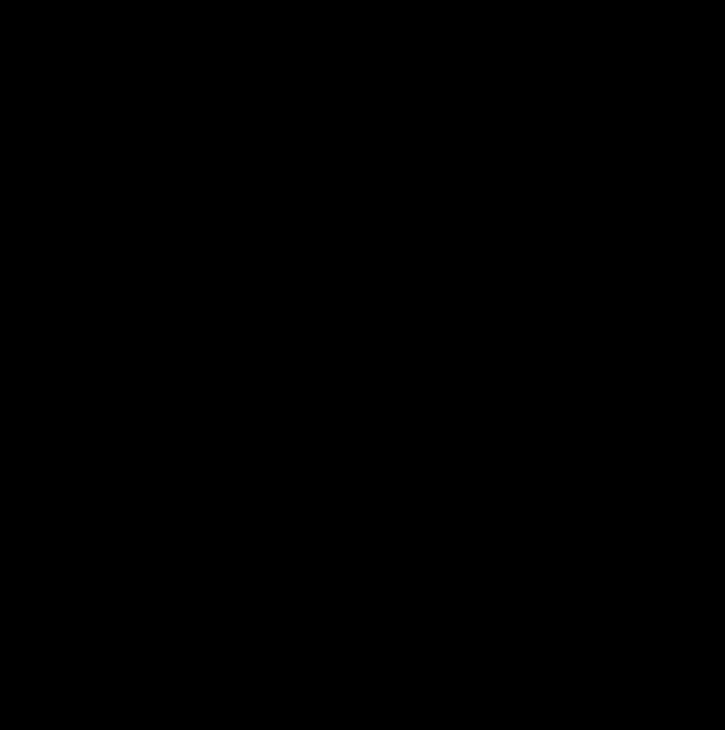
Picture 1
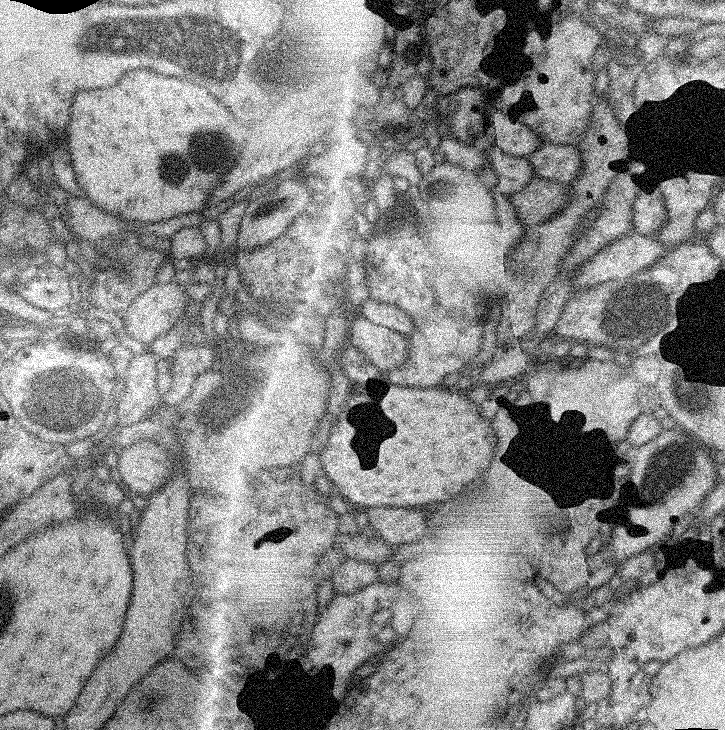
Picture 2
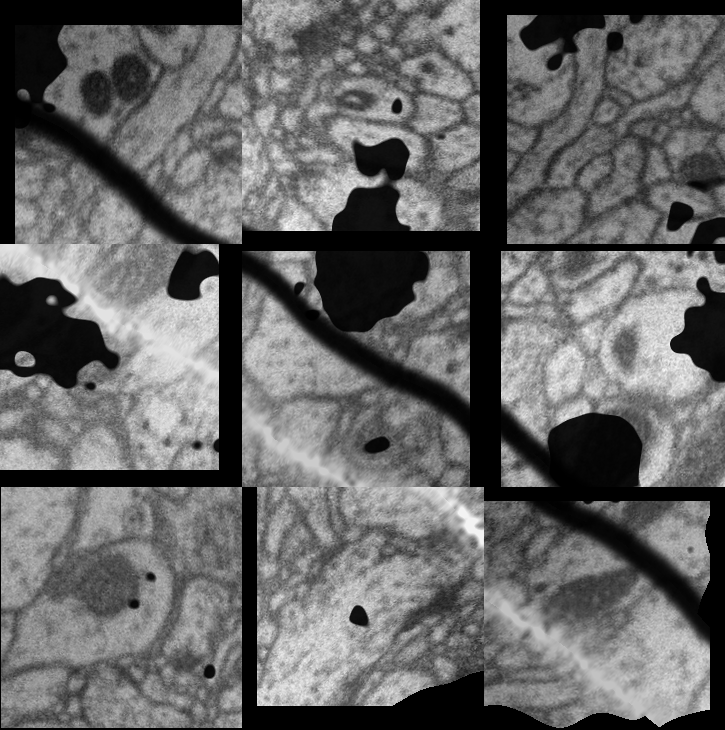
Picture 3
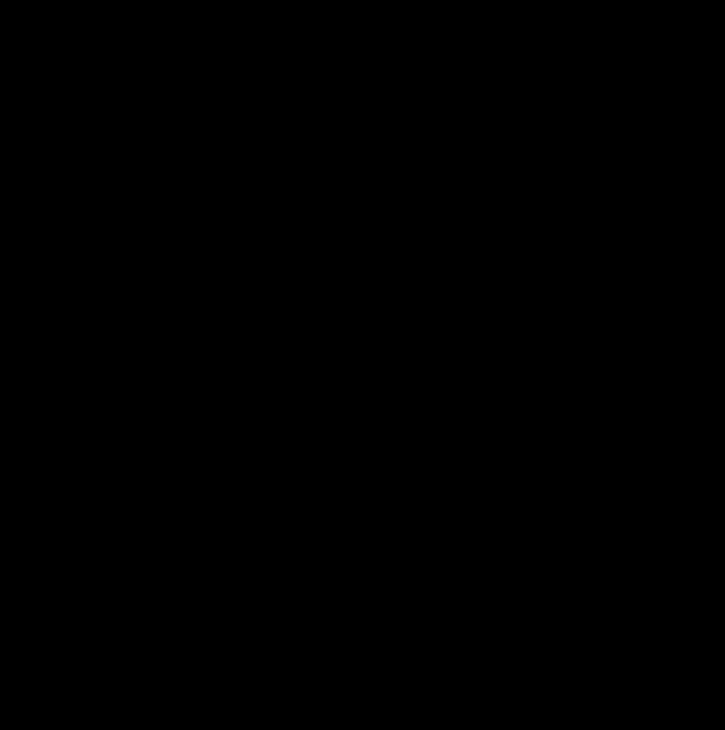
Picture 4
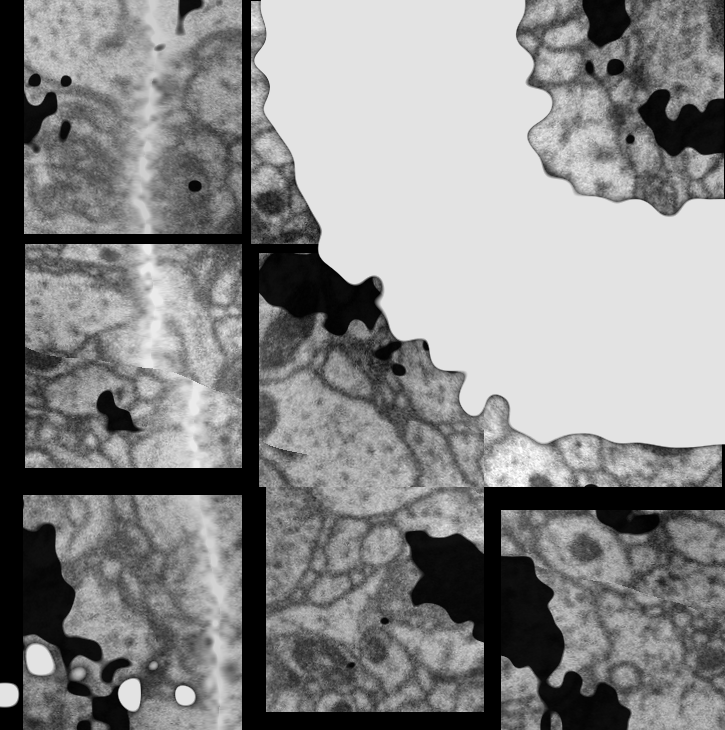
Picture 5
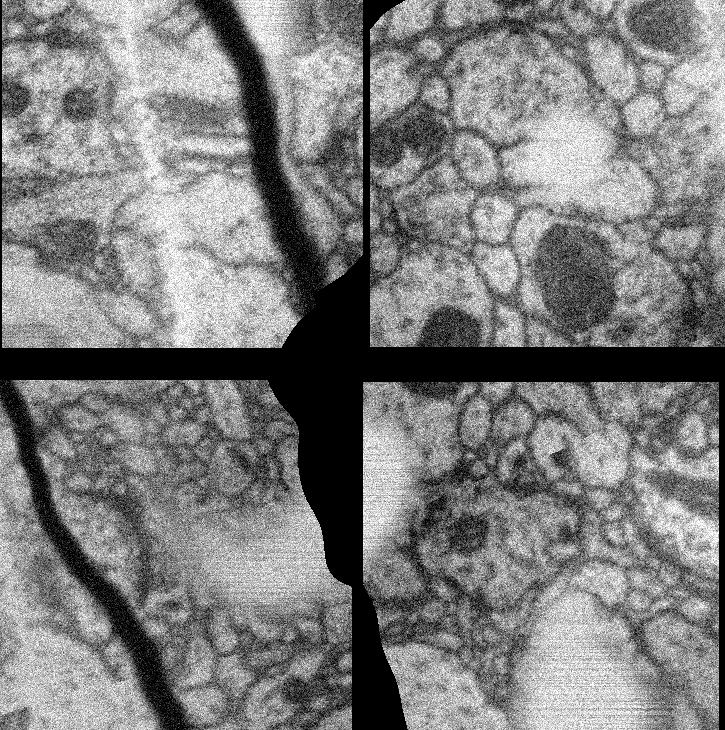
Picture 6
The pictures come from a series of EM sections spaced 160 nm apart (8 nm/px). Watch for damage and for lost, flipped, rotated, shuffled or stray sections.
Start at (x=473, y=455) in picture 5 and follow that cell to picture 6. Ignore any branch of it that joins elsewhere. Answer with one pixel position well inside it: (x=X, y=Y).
(x=678, y=242)

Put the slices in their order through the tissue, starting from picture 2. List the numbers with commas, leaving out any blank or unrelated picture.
2, 3, 6, 5

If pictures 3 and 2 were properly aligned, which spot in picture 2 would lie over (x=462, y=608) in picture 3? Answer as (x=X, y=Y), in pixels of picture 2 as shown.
(x=504, y=718)

